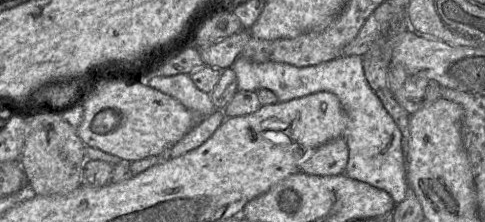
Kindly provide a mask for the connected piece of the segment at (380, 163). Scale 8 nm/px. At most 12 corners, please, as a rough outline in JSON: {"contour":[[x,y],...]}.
{"contour":[[362,56],[305,67],[230,68],[238,91],[279,102],[335,94],[347,117],[344,174],[386,191],[409,185],[401,132],[370,88]]}

